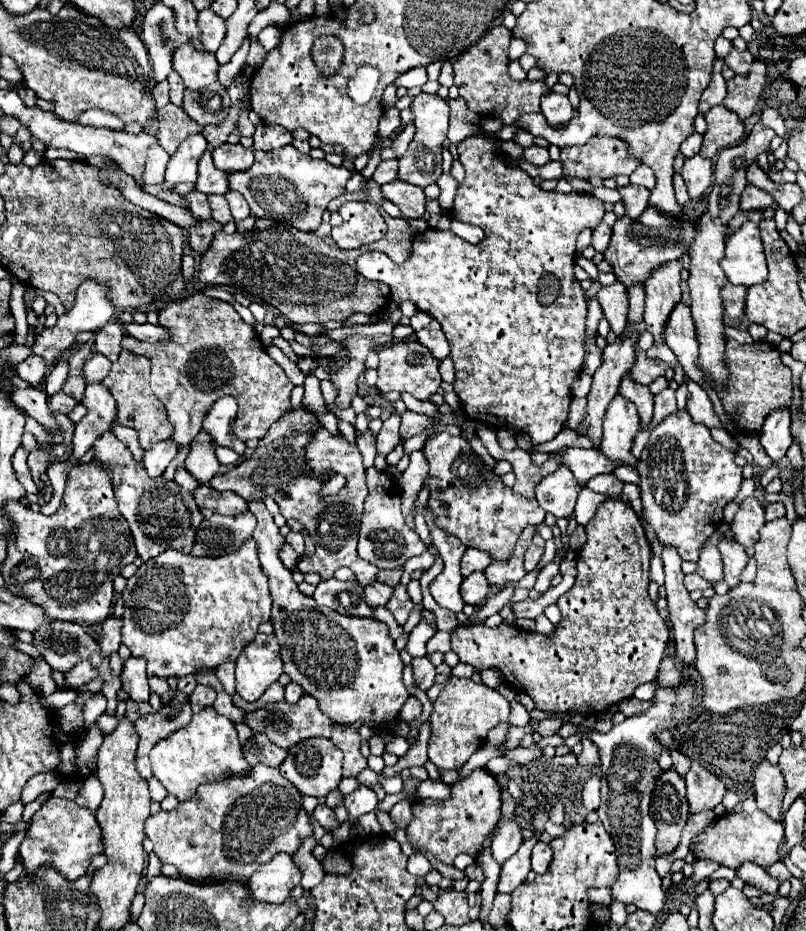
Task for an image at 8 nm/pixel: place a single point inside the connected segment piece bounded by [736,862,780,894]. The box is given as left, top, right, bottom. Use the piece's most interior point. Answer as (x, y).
(752, 874)

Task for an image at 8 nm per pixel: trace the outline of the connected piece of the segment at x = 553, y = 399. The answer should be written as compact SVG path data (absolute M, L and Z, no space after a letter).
M478 132L472 134L468 138L464 138L464 142L458 144L458 160L462 162L464 170L466 170L466 182L462 186L458 186L456 198L454 198L454 206L452 206L452 218L472 224L472 226L480 226L484 230L484 240L478 244L470 244L464 242L462 238L458 238L454 232L442 232L442 230L432 230L428 228L422 234L414 236L414 244L412 244L412 254L406 262L396 264L392 262L384 252L362 252L356 260L358 272L370 280L378 280L390 286L392 290L392 300L394 302L402 302L402 300L412 300L418 310L430 314L432 318L436 318L450 342L450 356L454 360L454 368L456 368L456 380L454 380L454 390L462 402L462 410L472 418L472 420L482 420L488 426L494 428L518 428L520 432L528 434L532 444L544 444L548 440L552 440L566 424L568 420L568 410L570 410L570 400L572 400L572 392L570 386L574 382L574 378L582 372L582 364L586 358L586 314L588 314L588 304L584 298L584 290L580 288L576 276L574 276L574 258L576 258L576 238L580 234L580 230L584 226L596 226L598 220L604 216L604 204L584 192L570 192L570 194L560 194L560 192L546 192L542 190L538 184L534 184L532 176L528 176L522 168L506 162L502 158L502 150L498 146L498 140L494 136L488 136L486 132Z

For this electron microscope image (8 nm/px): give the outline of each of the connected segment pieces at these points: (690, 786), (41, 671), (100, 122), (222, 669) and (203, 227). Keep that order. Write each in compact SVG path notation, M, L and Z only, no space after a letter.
M692 762L690 772L684 776L686 780L686 798L690 804L690 812L704 812L712 810L722 802L722 796L726 792L722 780L708 772L700 762Z
M40 658L34 660L34 668L32 668L32 672L28 674L26 680L34 688L34 692L38 692L40 696L50 696L58 690L56 682L52 678L52 668L48 666L48 662L44 662Z
M84 110L78 116L78 122L86 124L86 126L94 126L94 128L110 128L110 130L122 130L124 128L124 122L118 120L118 116L104 112L104 110Z
M234 662L220 664L216 668L216 676L218 676L218 680L226 692L234 692Z
M202 220L202 222L198 222L194 228L188 230L190 232L190 238L188 238L190 248L198 256L202 256L210 248L210 242L212 242L212 238L214 238L214 234L218 230L222 230L222 224L218 224L216 220Z

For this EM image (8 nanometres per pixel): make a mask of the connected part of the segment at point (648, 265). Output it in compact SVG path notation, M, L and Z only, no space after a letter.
M648 206L638 220L630 220L628 216L616 220L610 246L604 252L604 260L610 262L616 280L622 282L626 290L630 290L634 284L644 284L654 268L670 260L680 260L684 254L688 254L694 236L696 236L696 224L690 218L664 214L658 208Z

